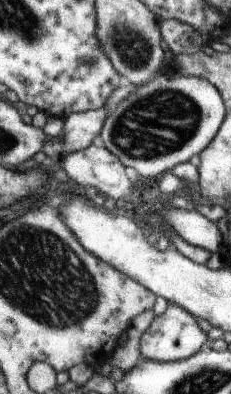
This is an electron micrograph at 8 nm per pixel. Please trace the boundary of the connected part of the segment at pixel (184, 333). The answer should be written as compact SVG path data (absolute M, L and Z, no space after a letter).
M168 302L166 311L155 316L148 330L142 334L139 351L141 358L146 360L158 360L158 362L172 362L182 360L196 354L200 349L208 345L208 334L199 326L196 316L188 310L180 308L174 302Z

